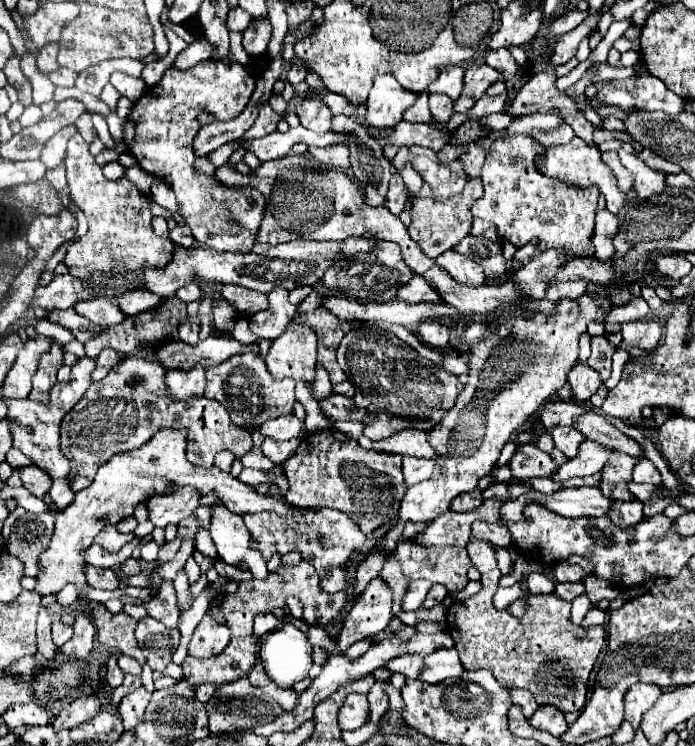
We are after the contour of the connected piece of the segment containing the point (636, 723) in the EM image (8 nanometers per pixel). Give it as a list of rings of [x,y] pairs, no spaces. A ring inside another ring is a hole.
[[[634,684],[628,688],[626,696],[624,696],[624,720],[628,720],[632,724],[632,728],[640,728],[642,722],[642,714],[646,714],[646,710],[650,710],[650,706],[654,706],[654,702],[662,696],[660,688],[654,684]]]

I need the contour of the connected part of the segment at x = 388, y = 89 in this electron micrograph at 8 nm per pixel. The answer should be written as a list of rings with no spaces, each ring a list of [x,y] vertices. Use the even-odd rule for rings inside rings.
[[[392,74],[376,76],[368,96],[364,122],[368,122],[376,130],[386,130],[390,126],[396,126],[398,122],[402,122],[406,106],[412,106],[414,102],[416,102],[416,92],[404,90]]]

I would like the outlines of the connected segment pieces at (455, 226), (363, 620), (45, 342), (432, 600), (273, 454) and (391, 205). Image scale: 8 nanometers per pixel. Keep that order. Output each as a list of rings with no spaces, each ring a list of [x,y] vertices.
[[[470,144],[470,150],[464,152],[460,156],[460,160],[464,162],[464,170],[466,174],[470,176],[466,188],[458,194],[458,196],[452,196],[448,200],[434,200],[432,194],[430,194],[430,186],[423,182],[422,190],[418,194],[418,198],[412,202],[412,222],[408,226],[408,232],[410,232],[410,238],[422,248],[422,252],[428,256],[428,258],[436,258],[440,256],[442,252],[450,250],[452,246],[456,246],[462,238],[468,236],[470,232],[470,226],[472,226],[472,214],[470,214],[470,206],[474,204],[476,198],[482,196],[482,180],[480,180],[480,168],[484,164],[484,156],[486,152],[482,148],[476,148],[474,144]]]
[[[376,576],[366,586],[366,590],[358,598],[358,602],[354,602],[352,610],[348,612],[348,616],[344,620],[342,634],[338,636],[340,650],[346,652],[350,644],[384,630],[392,618],[394,618],[392,590],[386,586],[386,582],[382,582],[380,576]]]
[[[36,336],[24,342],[24,348],[20,350],[14,366],[10,368],[6,380],[4,380],[4,396],[6,398],[28,398],[30,386],[32,386],[32,376],[38,368],[40,356],[50,350],[50,338],[46,336]]]
[[[436,584],[436,586],[430,588],[430,592],[428,592],[428,596],[426,596],[426,600],[424,600],[422,606],[424,606],[424,608],[432,608],[432,606],[440,604],[446,594],[448,594],[448,590],[444,590],[440,584]]]
[[[266,438],[262,442],[262,452],[274,464],[282,464],[282,462],[286,462],[286,458],[290,458],[290,454],[294,454],[298,444],[300,444],[300,438],[292,438],[288,442],[274,442],[272,438]]]
[[[396,172],[391,176],[386,194],[386,206],[392,214],[400,214],[404,210],[404,204],[408,202],[408,194],[406,194],[406,186],[402,176]]]

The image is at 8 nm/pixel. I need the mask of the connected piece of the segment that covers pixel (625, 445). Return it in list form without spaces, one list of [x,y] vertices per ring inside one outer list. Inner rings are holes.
[[[588,412],[582,418],[576,418],[576,430],[580,430],[588,440],[596,440],[604,446],[610,446],[610,450],[630,454],[636,460],[644,458],[644,448],[634,438],[614,428],[610,422],[606,422],[604,416],[596,412]]]

